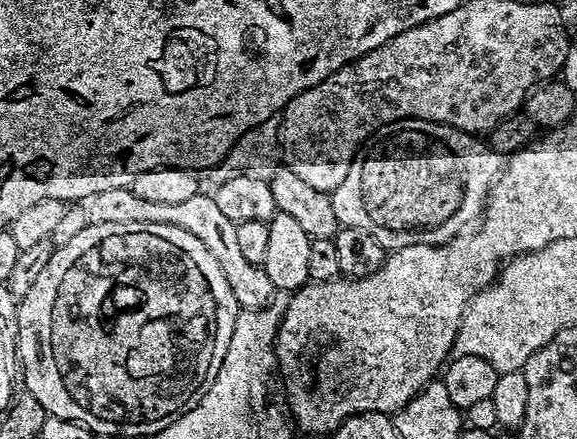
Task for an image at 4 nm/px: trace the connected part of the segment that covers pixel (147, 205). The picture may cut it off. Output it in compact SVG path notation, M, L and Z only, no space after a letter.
M114 184L93 195L87 206L87 214L93 222L114 222L120 218L138 218L144 222L170 222L173 226L179 226L203 240L203 244L215 256L215 260L219 260L219 268L223 268L223 276L227 276L227 284L231 284L238 303L265 304L261 302L267 301L275 294L275 287L271 284L264 265L247 260L247 256L243 256L237 235L237 223L229 219L219 208L219 204L215 204L212 193L198 192L187 196L185 200L169 202L141 198L128 185Z

